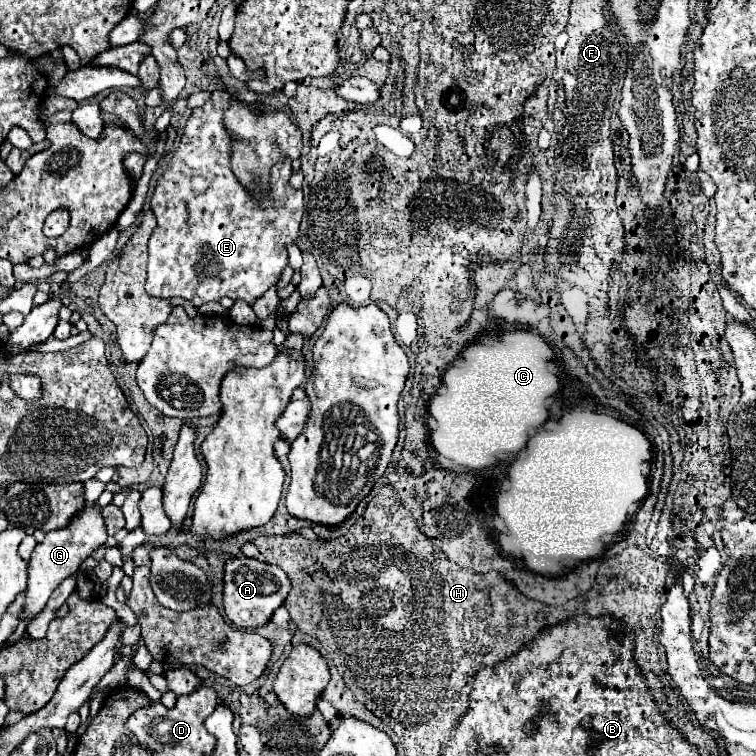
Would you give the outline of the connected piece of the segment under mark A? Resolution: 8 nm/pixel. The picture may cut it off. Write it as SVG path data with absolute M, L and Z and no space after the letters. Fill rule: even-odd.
M230 558L224 572L224 608L226 616L244 630L254 630L264 626L276 608L280 608L290 592L288 576L278 568L254 558Z

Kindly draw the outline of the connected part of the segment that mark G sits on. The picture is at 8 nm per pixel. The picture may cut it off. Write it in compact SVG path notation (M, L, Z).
M86 506L76 518L72 518L72 524L64 530L54 530L48 532L46 538L34 548L30 562L28 562L28 592L26 592L26 600L22 606L22 612L18 614L20 620L32 620L36 618L36 614L46 606L50 594L60 586L62 580L74 576L80 568L80 564L100 546L106 544L106 526L104 520L100 516L98 506Z

